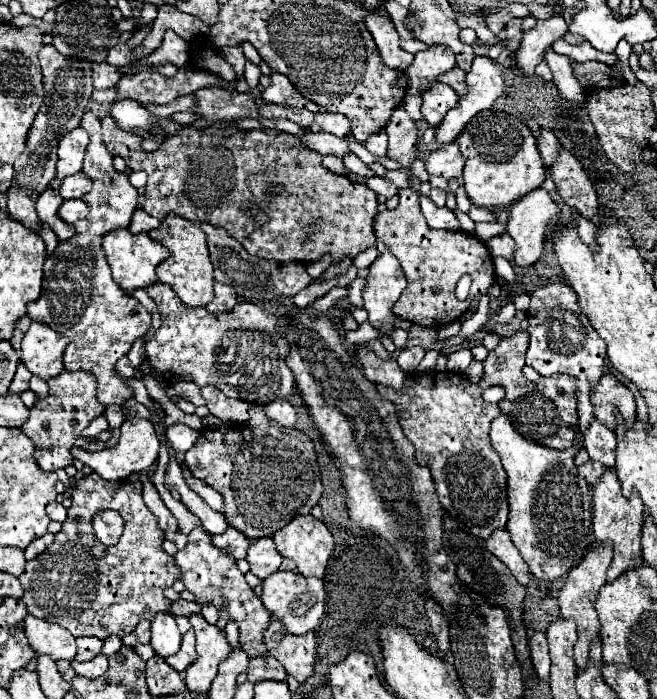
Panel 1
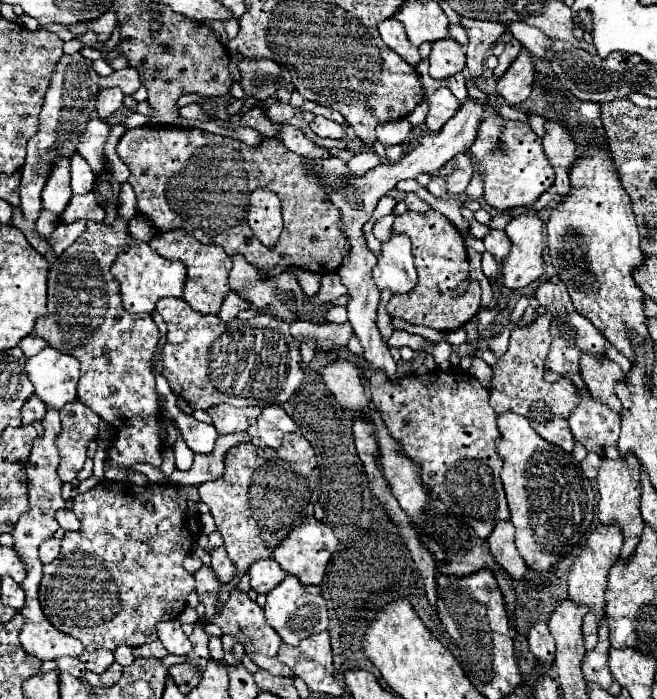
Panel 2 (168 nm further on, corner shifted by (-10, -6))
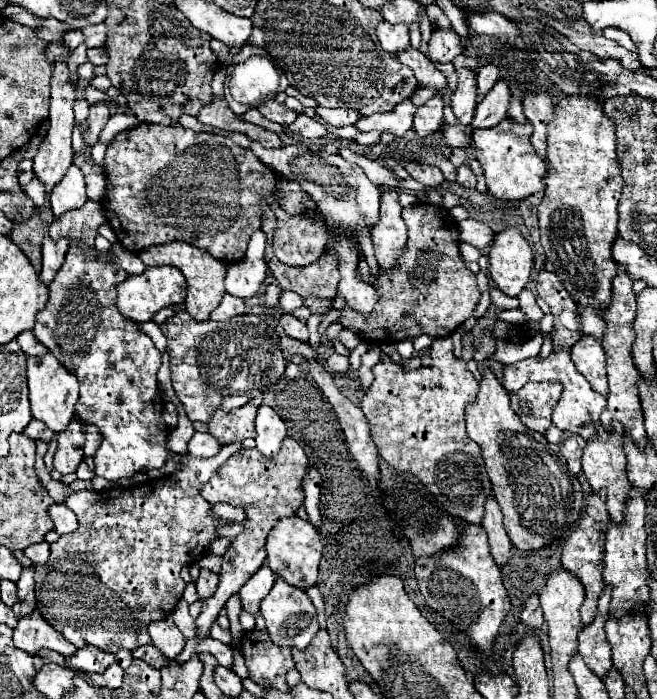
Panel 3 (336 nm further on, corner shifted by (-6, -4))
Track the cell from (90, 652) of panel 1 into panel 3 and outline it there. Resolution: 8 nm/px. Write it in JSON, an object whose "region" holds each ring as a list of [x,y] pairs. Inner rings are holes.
{"region":[[[80,648],[76,654],[66,656],[66,666],[82,674],[102,674],[114,662],[114,654],[102,652],[100,648]]]}

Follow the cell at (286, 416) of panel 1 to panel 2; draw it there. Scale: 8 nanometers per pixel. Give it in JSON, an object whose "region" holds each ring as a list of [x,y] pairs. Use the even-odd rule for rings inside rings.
{"region":[[[266,406],[258,416],[258,422],[248,428],[252,436],[252,444],[260,448],[278,448],[282,446],[282,438],[288,432],[296,432],[298,426],[280,406]]]}

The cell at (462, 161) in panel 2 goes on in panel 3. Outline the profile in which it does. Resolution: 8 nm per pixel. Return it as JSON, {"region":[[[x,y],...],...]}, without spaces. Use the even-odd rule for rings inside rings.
{"region":[[[460,166],[456,170],[456,182],[460,182],[466,188],[476,188],[476,176],[472,174],[470,166]]]}

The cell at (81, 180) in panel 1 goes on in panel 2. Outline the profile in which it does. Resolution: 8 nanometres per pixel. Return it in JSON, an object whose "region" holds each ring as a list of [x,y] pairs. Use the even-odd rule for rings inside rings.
{"region":[[[82,194],[82,196],[72,196],[70,204],[66,206],[66,210],[60,216],[62,224],[68,222],[76,222],[76,220],[94,220],[94,222],[102,222],[106,216],[104,208],[98,204],[96,196],[90,194]]]}

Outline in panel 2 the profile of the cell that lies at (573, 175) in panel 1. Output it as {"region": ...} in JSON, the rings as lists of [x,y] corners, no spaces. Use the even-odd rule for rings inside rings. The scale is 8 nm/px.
{"region":[[[554,120],[544,122],[544,138],[542,138],[544,154],[550,160],[554,172],[556,172],[556,190],[560,196],[566,196],[570,190],[568,170],[576,158],[576,144],[566,132],[566,128]]]}

